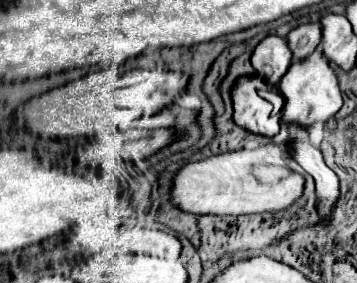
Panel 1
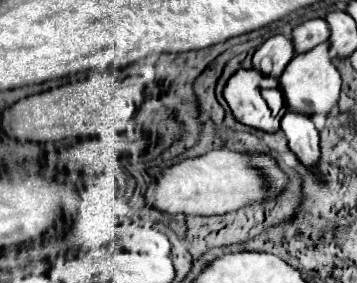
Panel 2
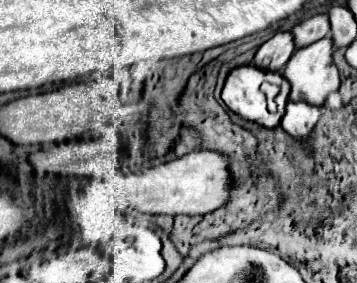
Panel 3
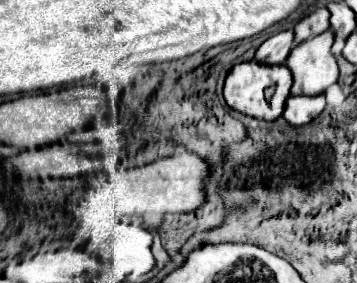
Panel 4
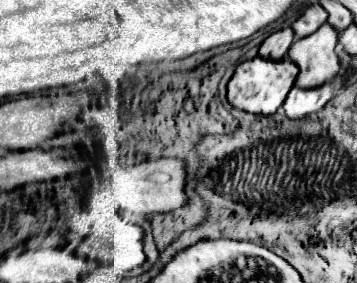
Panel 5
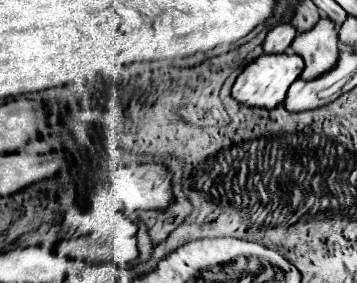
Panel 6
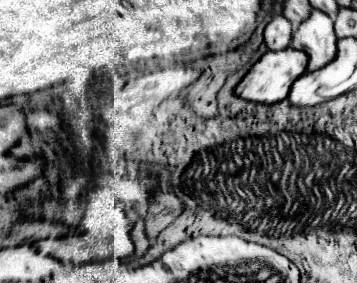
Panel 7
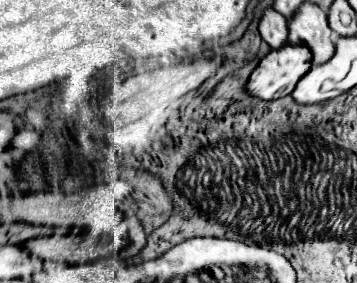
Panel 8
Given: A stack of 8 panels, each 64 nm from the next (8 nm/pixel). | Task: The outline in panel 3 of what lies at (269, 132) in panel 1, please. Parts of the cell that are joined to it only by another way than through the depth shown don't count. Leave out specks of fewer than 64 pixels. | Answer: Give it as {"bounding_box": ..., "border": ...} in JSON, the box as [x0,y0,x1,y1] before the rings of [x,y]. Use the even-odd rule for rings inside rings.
{"bounding_box":[222,64,286,128],"border":[[[252,64],[234,68],[228,74],[226,84],[222,88],[222,100],[234,114],[242,116],[244,120],[256,122],[264,128],[276,128],[280,124],[280,118],[284,116],[284,104],[286,104],[286,102],[282,102],[284,96],[280,96],[280,94],[276,96],[278,112],[272,114],[272,112],[268,112],[264,94],[260,92],[260,84],[262,82],[274,84],[276,76],[278,74],[264,72]]]}

